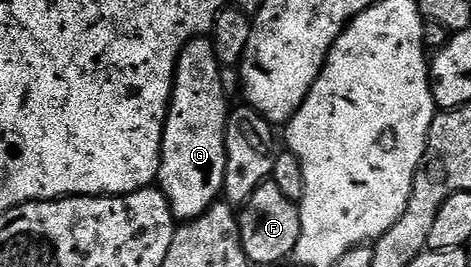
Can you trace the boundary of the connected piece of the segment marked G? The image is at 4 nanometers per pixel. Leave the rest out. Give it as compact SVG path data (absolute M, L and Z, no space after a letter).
M211 39L191 40L180 51L180 56L176 60L176 73L172 76L172 98L168 101L168 117L165 118L160 169L156 172L159 190L167 198L173 217L180 222L201 216L209 206L221 199L224 191L226 174L224 131L230 111L229 97L223 92L224 76Z

